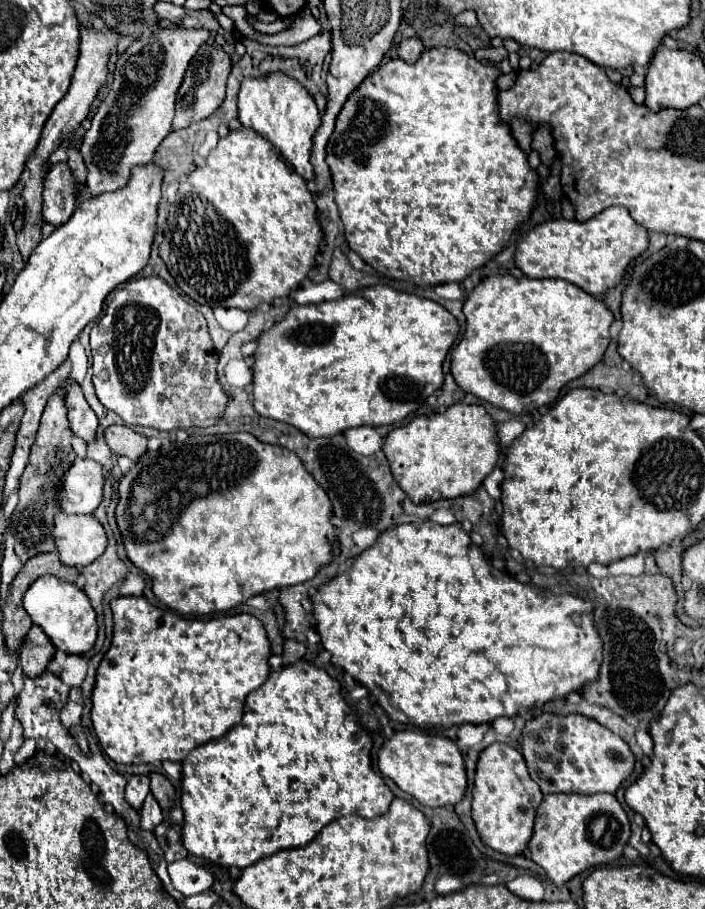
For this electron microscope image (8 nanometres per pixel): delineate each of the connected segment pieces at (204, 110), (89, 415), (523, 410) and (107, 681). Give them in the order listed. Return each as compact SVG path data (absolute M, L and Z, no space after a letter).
M203 44L199 48L199 52L191 60L191 64L185 72L185 80L183 80L183 84L177 92L177 108L175 108L175 118L173 118L173 130L187 128L193 122L199 122L199 120L211 116L221 106L221 102L225 98L225 84L227 84L229 72L231 72L231 60L221 48L207 46L207 44Z
M77 382L69 384L67 394L65 394L65 406L69 410L69 424L73 434L77 434L79 438L83 438L87 444L95 440L95 432L97 432L97 416L91 410L91 406L87 404L83 390Z
M495 274L483 278L463 302L465 334L451 352L451 374L455 382L477 398L503 408L511 414L527 414L529 410L551 404L561 386L583 376L605 354L609 344L609 326L613 314L605 304L581 288L563 280L515 278L511 274Z
M119 596L119 598L111 600L109 606L113 612L113 640L111 640L111 648L107 650L107 654L103 656L103 660L97 668L95 686L91 692L91 702L93 702L91 720L93 720L93 728L95 728L95 734L99 738L103 752L117 764L155 764L155 762L165 762L165 760L181 762L189 754L189 750L229 732L243 716L243 704L245 704L247 694L257 690L257 686L261 686L271 672L271 668L267 664L271 650L269 650L269 640L267 640L265 628L251 614L235 614L235 616L221 616L221 618L209 618L209 620L185 618L171 610L161 610L157 606L151 606L143 596Z

